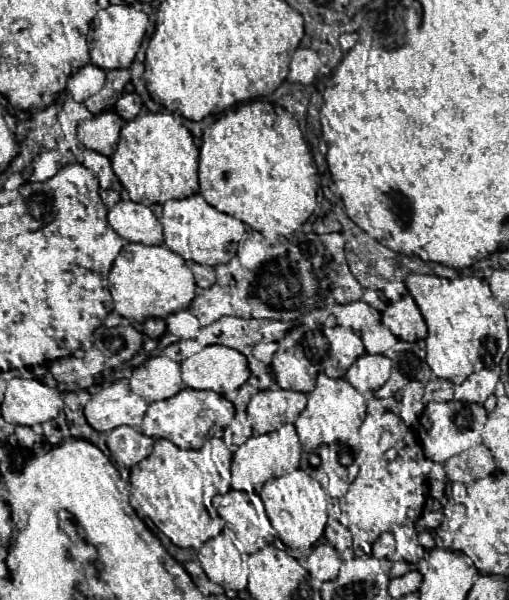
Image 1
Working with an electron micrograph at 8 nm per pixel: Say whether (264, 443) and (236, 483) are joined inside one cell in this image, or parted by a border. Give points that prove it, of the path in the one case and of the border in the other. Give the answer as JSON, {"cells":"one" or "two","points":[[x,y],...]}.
{"cells":"one","points":[[249,462]]}

